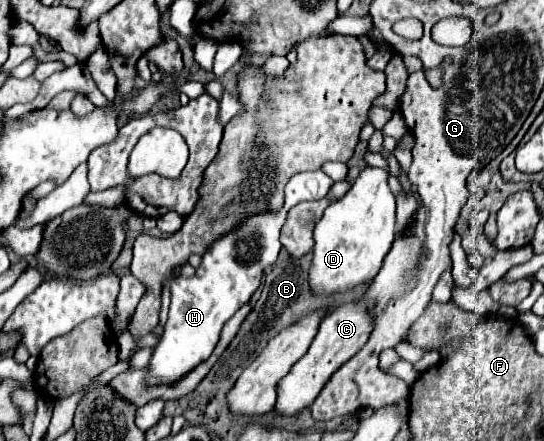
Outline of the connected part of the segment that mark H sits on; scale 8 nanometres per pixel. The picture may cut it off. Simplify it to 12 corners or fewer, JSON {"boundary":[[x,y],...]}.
{"boundary":[[293,174],[277,214],[245,218],[171,276],[169,318],[145,366],[171,386],[211,356],[281,252],[289,208],[325,198]]}

